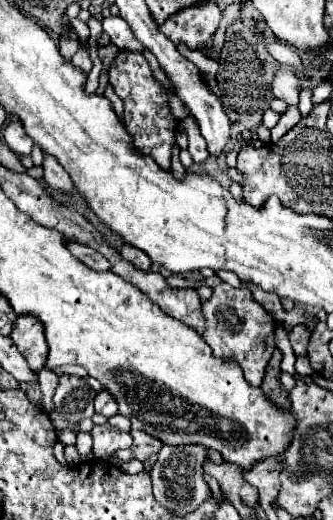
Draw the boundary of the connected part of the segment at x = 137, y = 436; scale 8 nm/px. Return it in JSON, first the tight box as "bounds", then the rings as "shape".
{"bounds":[132,432,162,460],"shape":[[[132,432],[134,444],[132,444],[132,452],[138,460],[148,460],[152,454],[158,454],[158,450],[162,448],[162,442],[154,436],[148,436],[146,432]]]}

